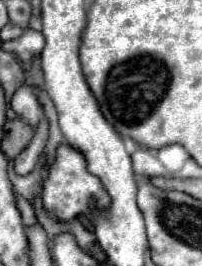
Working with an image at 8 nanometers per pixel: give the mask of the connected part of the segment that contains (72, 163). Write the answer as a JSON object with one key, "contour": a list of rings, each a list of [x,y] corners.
{"contour":[[[65,143],[59,145],[59,149],[57,149],[57,157],[47,173],[47,179],[45,179],[45,185],[41,191],[41,199],[43,199],[43,207],[59,221],[71,221],[81,213],[91,217],[91,209],[89,209],[91,199],[95,199],[97,205],[101,205],[101,207],[109,205],[109,197],[107,197],[101,181],[87,171],[83,155]]]}

